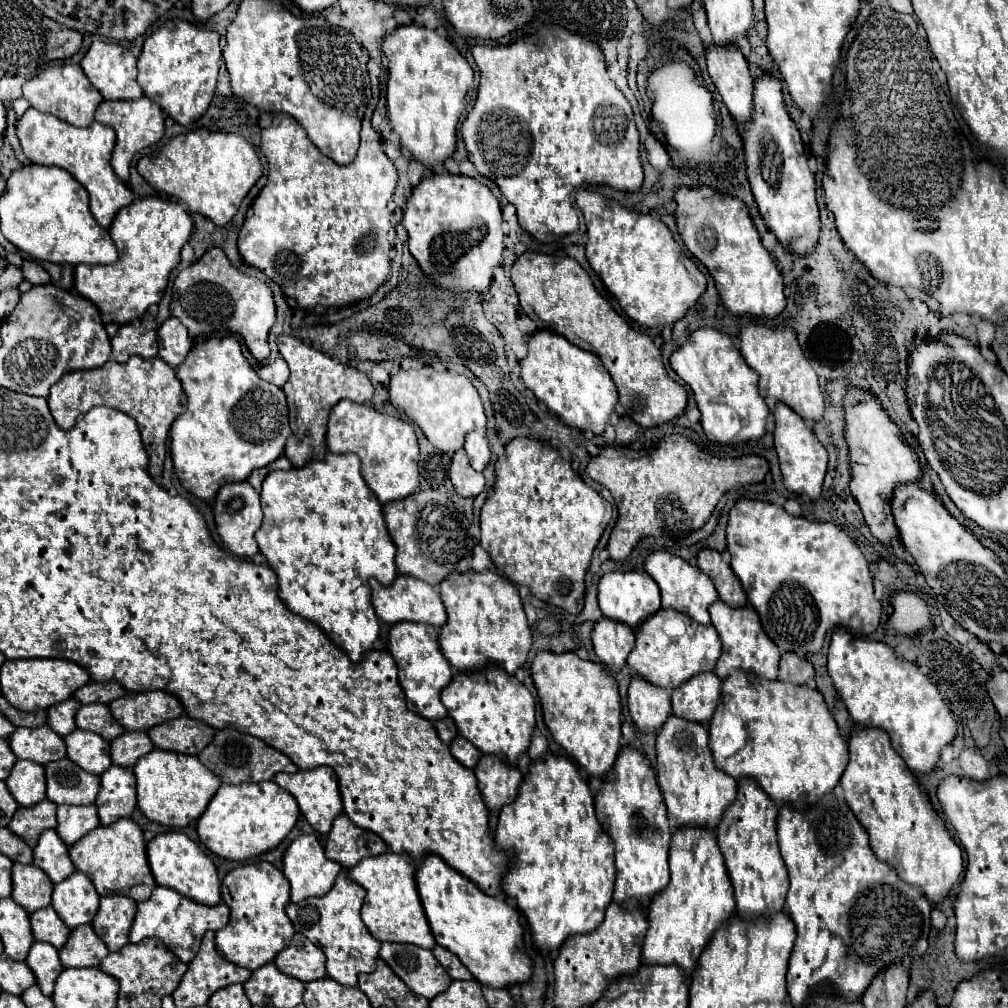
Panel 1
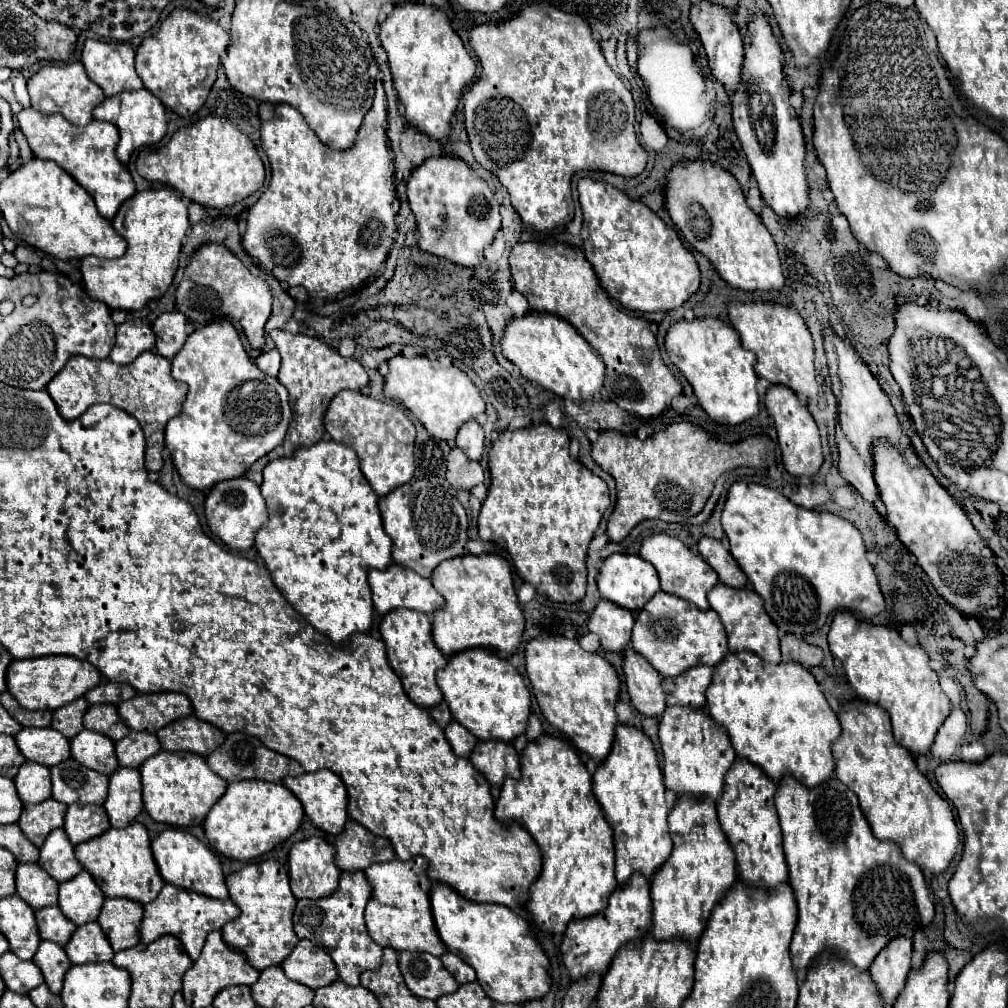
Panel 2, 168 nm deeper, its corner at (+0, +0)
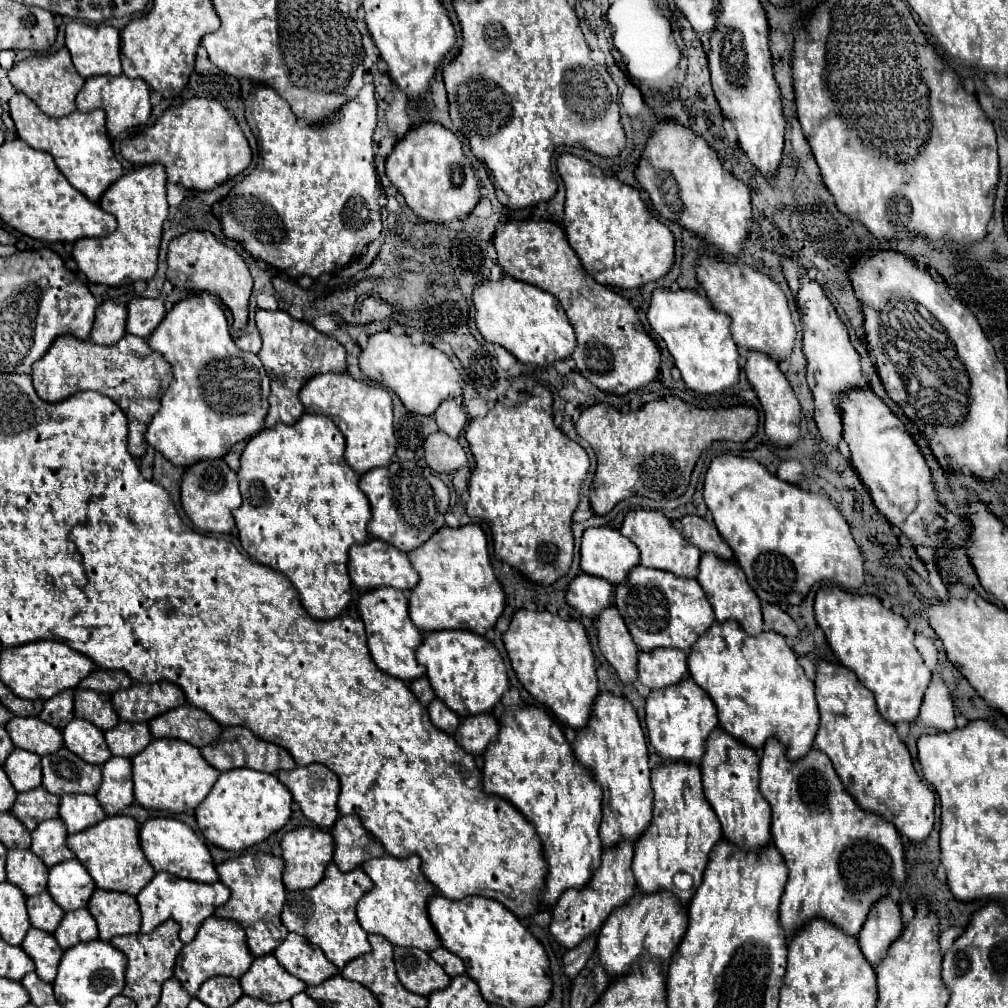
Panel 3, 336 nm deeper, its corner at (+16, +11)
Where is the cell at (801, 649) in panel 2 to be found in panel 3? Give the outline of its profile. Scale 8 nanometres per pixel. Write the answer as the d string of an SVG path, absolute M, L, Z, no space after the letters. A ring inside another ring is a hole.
M764 606L762 612L764 612L764 630L782 634L788 640L796 640L798 638L798 634L800 634L798 626L786 612L782 612L776 606Z

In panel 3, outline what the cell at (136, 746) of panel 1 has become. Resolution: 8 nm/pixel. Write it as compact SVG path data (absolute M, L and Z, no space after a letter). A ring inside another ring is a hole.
M120 722L116 728L106 730L104 738L112 756L132 758L134 754L142 752L150 744L152 734L148 722L136 722L136 724Z

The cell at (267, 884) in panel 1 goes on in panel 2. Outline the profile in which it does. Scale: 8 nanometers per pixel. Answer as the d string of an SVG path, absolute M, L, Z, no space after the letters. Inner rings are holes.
M266 859L262 863L244 865L240 871L226 877L226 885L230 891L230 899L240 907L240 917L226 923L222 929L222 937L226 945L244 953L252 967L258 971L280 965L296 947L298 937L292 927L292 913L296 907L296 899L290 891L288 869L280 865L276 859Z

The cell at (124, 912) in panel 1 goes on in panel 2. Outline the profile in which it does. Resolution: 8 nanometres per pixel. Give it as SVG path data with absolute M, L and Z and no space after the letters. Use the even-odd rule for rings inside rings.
M106 899L98 923L106 933L114 953L140 943L140 921L144 905L130 899Z

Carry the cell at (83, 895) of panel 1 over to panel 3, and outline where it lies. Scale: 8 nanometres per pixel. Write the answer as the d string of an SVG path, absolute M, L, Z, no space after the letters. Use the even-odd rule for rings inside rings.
M76 858L56 864L48 874L48 892L64 912L86 908L94 890L94 880Z

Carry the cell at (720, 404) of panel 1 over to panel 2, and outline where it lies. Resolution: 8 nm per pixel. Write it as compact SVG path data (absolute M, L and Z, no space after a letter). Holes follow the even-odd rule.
M716 317L676 321L666 333L666 351L670 355L670 361L692 385L702 409L714 421L738 425L758 413L760 399L756 391L756 359L752 351L742 347L740 335L732 325L726 325Z

